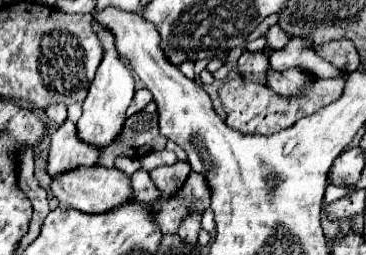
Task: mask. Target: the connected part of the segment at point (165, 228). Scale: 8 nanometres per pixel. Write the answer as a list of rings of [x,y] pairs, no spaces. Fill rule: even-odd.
[[[191,172],[187,178],[187,184],[175,192],[171,200],[159,198],[155,204],[151,204],[151,212],[155,212],[155,222],[159,224],[163,234],[175,234],[181,220],[191,212],[203,212],[211,204],[209,186],[205,184],[205,178]]]

